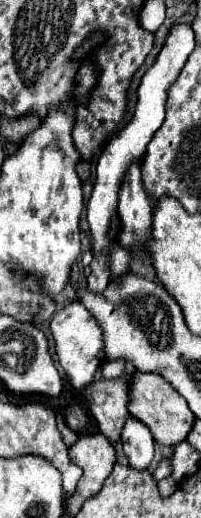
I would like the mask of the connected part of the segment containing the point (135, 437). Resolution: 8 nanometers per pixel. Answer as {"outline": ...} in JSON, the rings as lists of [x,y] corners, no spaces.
{"outline":[[[129,417],[123,433],[121,433],[121,441],[123,441],[123,451],[129,459],[129,465],[135,467],[137,471],[143,471],[149,467],[149,463],[153,461],[153,437],[151,431],[139,423],[137,419]]]}

